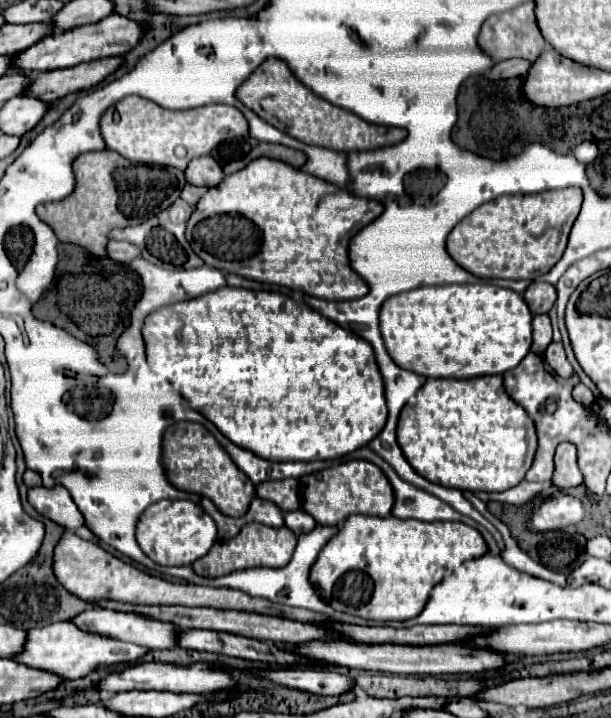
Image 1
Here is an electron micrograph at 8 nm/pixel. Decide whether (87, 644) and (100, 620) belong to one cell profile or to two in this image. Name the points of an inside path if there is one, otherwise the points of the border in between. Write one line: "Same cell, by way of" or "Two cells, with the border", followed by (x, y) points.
Two cells, with the border (71, 621), (78, 629), (86, 633), (127, 641), (149, 650)

